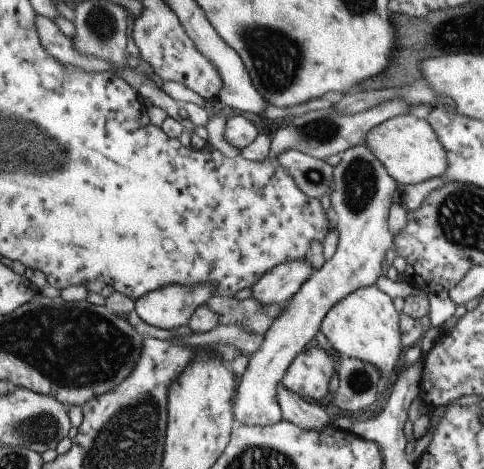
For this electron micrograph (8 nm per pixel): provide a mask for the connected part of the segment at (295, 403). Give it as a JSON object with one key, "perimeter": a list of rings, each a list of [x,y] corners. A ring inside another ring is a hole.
{"perimeter":[[[281,382],[277,385],[277,400],[283,421],[297,425],[300,429],[326,429],[332,420],[319,402],[312,402],[288,391]]]}

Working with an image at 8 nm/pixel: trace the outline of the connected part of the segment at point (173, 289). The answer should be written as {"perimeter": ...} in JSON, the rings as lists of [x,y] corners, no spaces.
{"perimeter":[[[169,285],[150,292],[135,301],[136,314],[150,326],[162,330],[176,330],[189,325],[194,312],[215,294],[211,285],[184,287]]]}

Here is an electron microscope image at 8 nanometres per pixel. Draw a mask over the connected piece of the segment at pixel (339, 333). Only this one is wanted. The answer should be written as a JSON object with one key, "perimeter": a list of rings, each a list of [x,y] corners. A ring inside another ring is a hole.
{"perimeter":[[[374,285],[358,288],[339,302],[336,302],[326,317],[322,319],[321,332],[330,341],[333,348],[341,357],[349,357],[377,367],[379,376],[386,378],[389,385],[397,380],[397,371],[402,364],[402,358],[406,352],[403,347],[400,331],[401,314],[396,310],[393,300]]]}

